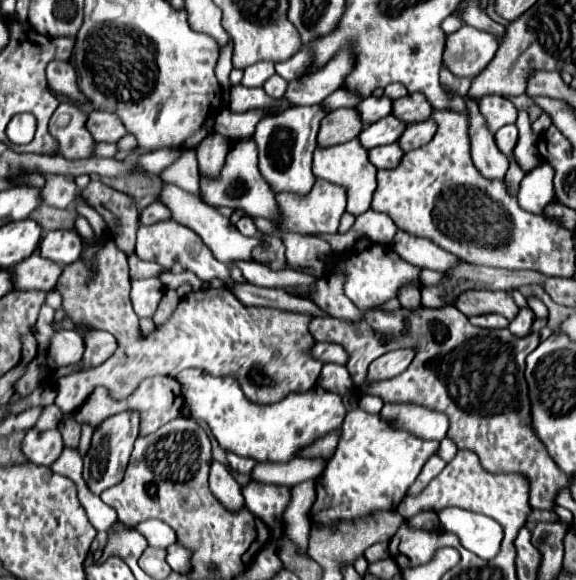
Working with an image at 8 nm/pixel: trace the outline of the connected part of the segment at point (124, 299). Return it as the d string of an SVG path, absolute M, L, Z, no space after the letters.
M93 235L93 239L83 239L83 247L85 249L99 247L99 249L95 249L91 259L85 261L85 257L81 255L81 259L77 259L77 263L63 267L63 273L61 273L57 287L55 287L63 297L61 309L75 325L89 325L93 329L109 331L117 339L117 351L107 361L103 361L101 365L91 367L91 369L79 369L71 375L65 375L65 377L57 377L55 369L47 373L47 381L53 381L55 389L57 389L55 405L63 413L71 413L71 411L79 409L81 403L85 401L85 397L97 385L103 385L105 389L109 389L109 395L113 399L121 401L121 399L127 399L139 387L139 383L147 377L153 377L153 375L177 377L179 371L191 369L191 367L203 369L211 375L235 377L239 381L245 397L249 397L249 401L261 403L261 405L277 403L289 391L307 391L307 389L315 387L323 363L317 361L309 353L309 349L315 345L315 339L311 337L311 333L307 329L307 323L311 321L311 317L299 315L299 313L285 313L285 311L277 311L277 309L269 309L269 307L247 307L227 287L219 287L219 289L209 287L209 289L199 289L199 291L187 293L179 301L175 313L171 315L171 319L167 323L159 325L149 335L143 335L139 331L139 317L135 315L135 311L131 307L128 257L125 257L125 253L115 245L113 237Z

